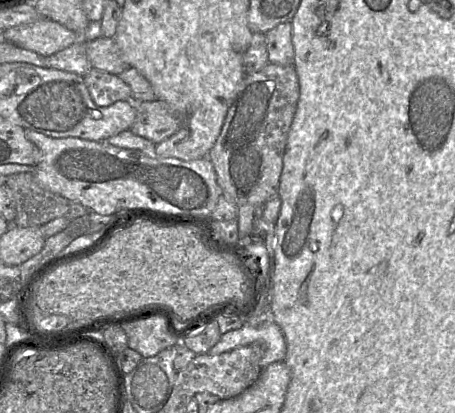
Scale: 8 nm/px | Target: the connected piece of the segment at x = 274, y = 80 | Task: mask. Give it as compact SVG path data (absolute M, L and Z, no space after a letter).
M269 62L260 71L246 74L240 83L237 96L224 119L221 132L207 156L214 166L222 194L232 200L236 207L244 204L263 207L267 201L279 195L283 158L299 95L298 77L292 65L282 66Z

